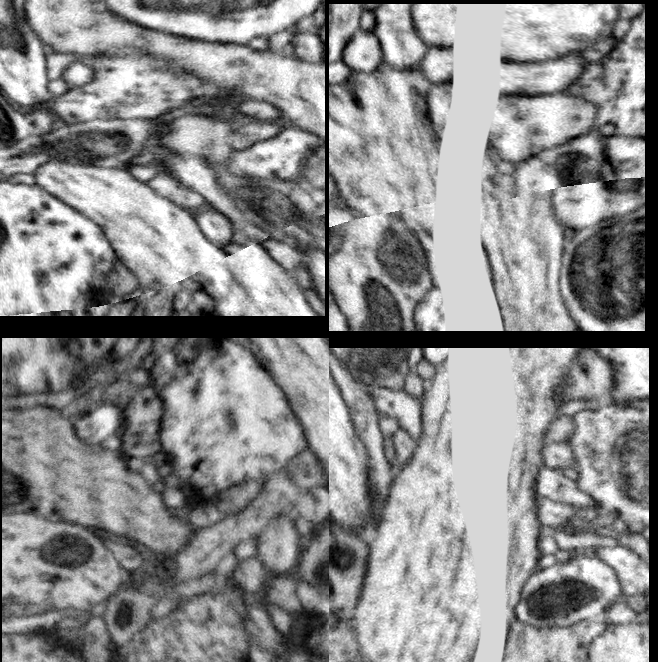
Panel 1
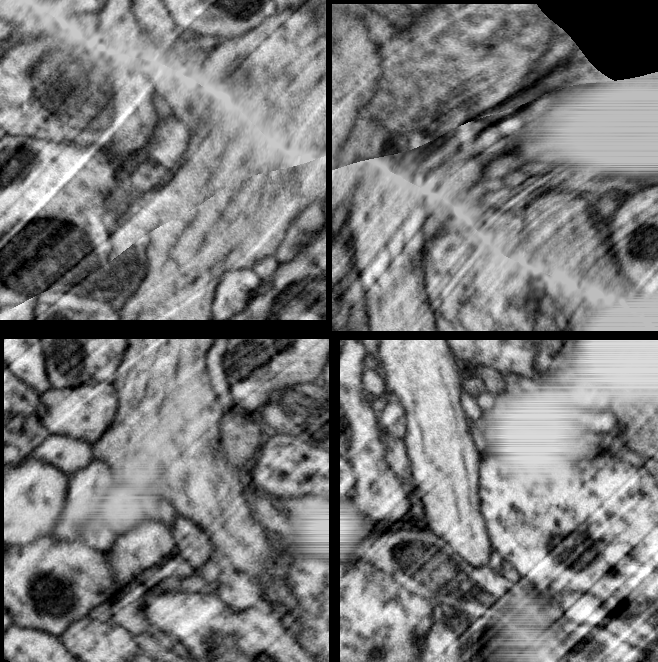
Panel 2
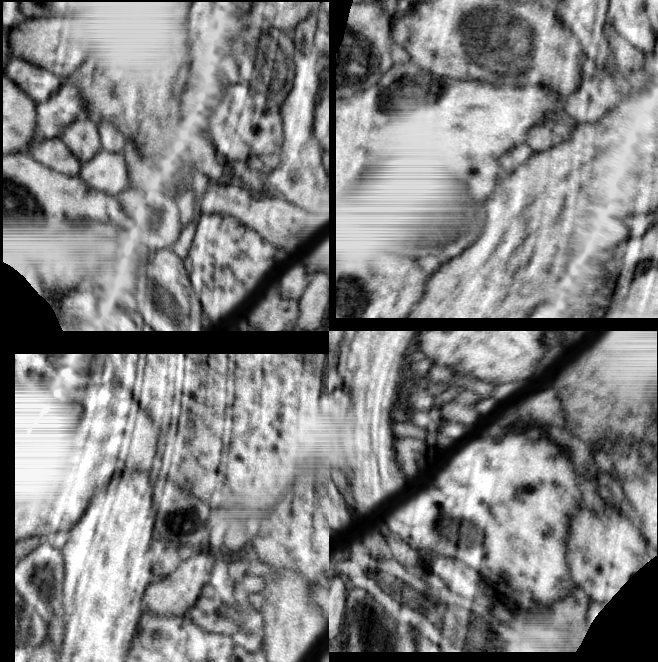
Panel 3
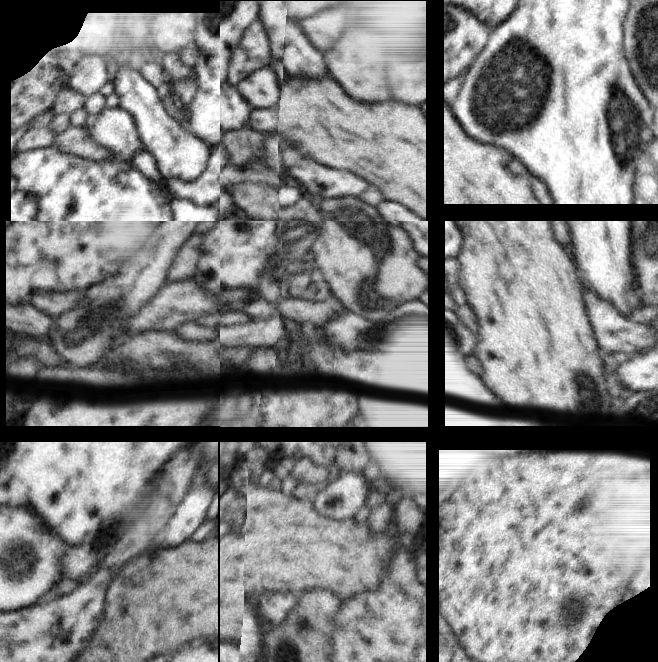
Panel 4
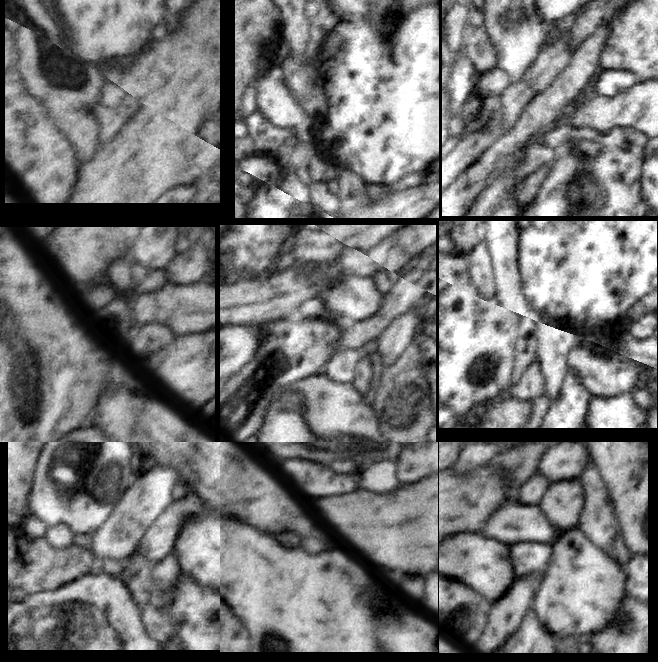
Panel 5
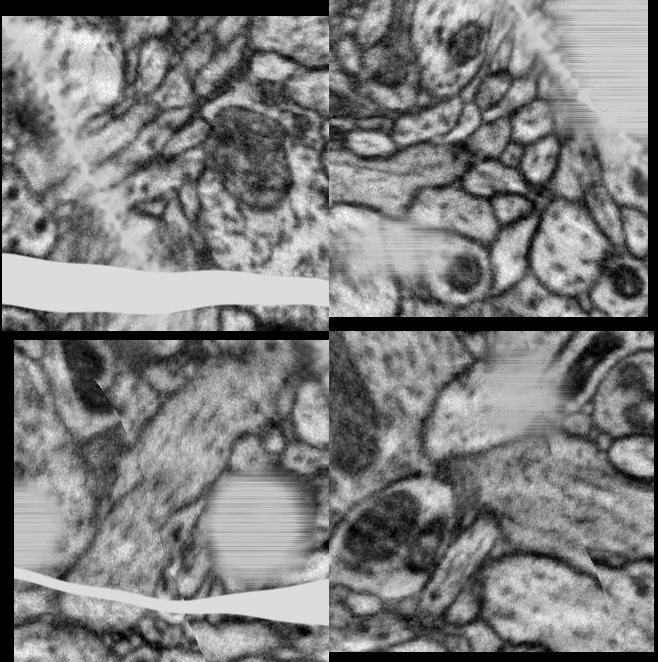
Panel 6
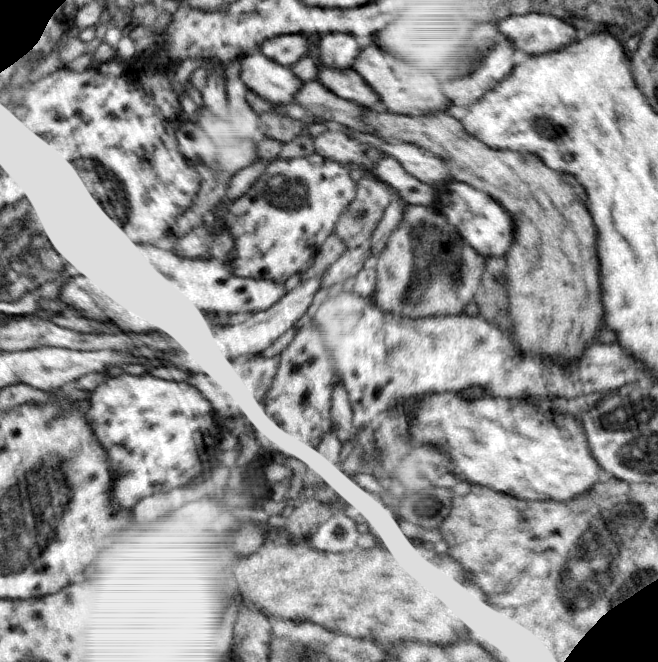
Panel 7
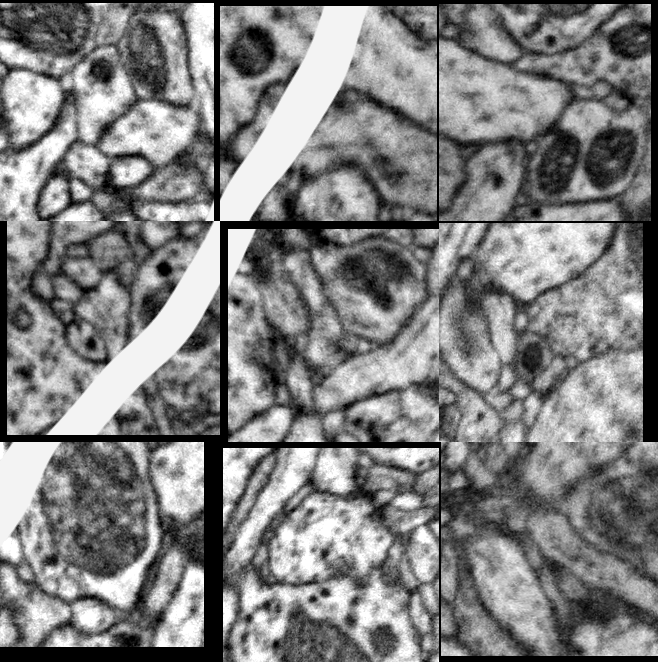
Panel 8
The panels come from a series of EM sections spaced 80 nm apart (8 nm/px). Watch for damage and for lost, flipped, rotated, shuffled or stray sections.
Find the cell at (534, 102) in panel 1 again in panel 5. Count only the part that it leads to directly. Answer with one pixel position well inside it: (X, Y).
(485, 565)

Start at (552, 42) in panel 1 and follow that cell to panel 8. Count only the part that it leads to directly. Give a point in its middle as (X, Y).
(33, 103)

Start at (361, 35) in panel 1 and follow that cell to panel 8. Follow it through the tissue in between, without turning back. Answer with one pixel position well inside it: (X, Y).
(54, 196)

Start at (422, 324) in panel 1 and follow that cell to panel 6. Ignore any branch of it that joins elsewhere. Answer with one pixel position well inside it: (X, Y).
(643, 458)

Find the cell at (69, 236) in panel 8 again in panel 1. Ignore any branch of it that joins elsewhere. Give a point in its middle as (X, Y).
(345, 20)

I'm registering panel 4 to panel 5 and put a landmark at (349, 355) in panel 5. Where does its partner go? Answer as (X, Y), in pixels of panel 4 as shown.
(308, 295)

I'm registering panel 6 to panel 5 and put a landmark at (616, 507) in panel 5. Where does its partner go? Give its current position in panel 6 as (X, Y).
(595, 163)

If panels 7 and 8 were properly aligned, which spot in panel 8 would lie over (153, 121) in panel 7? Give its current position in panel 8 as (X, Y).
(43, 362)

